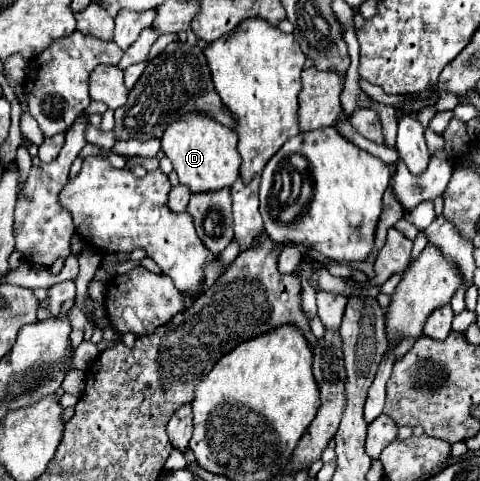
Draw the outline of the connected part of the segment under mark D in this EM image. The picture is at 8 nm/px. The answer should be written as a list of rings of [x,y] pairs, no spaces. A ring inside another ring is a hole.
[[[196,111],[172,123],[162,137],[162,149],[166,157],[172,161],[180,183],[186,185],[192,193],[220,191],[224,187],[230,187],[238,179],[242,161],[240,161],[236,143],[238,143],[238,137],[236,133],[232,133],[232,129]]]

